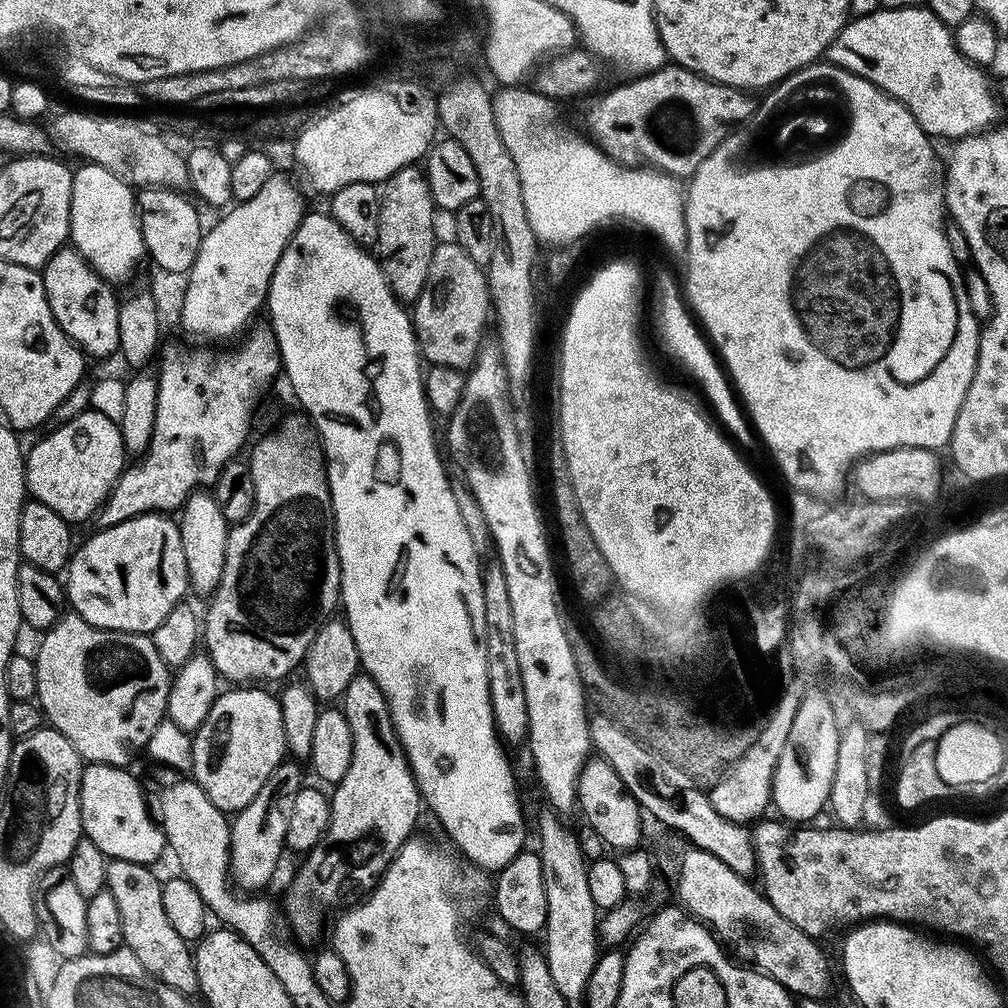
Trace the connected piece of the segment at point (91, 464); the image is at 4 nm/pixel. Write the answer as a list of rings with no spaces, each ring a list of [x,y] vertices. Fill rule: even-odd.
[[[87,410],[47,434],[49,436],[42,437],[26,452],[24,483],[27,495],[50,506],[50,510],[63,520],[77,522],[91,516],[93,519],[126,467],[119,423],[104,412]]]

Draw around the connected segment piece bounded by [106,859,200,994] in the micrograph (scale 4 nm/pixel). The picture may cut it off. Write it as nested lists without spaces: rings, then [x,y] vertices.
[[[109,859],[106,866],[106,890],[110,894],[114,894],[114,902],[118,902],[118,914],[122,918],[123,947],[129,948],[134,954],[134,958],[138,958],[138,962],[142,962],[142,966],[146,966],[148,973],[154,978],[158,978],[166,986],[185,994],[195,993],[199,989],[200,983],[196,973],[193,949],[190,947],[189,941],[184,940],[182,934],[178,934],[174,930],[174,926],[170,926],[170,921],[166,918],[166,909],[162,906],[162,890],[160,889],[162,880],[161,877],[156,877],[152,871],[153,869],[149,865],[129,860]]]

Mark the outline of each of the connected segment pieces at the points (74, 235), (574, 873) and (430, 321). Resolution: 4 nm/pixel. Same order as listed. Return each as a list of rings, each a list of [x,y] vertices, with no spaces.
[[[81,163],[72,174],[70,198],[71,247],[80,252],[90,267],[109,282],[124,280],[146,256],[133,189],[110,170],[97,164]]]
[[[544,810],[537,822],[540,835],[540,861],[542,878],[546,886],[546,922],[542,933],[542,951],[550,966],[550,978],[558,986],[558,994],[566,998],[570,1006],[579,1005],[586,994],[590,974],[598,959],[598,910],[594,898],[590,898],[588,864],[579,849],[577,833],[563,824],[561,817],[551,810]]]
[[[455,242],[437,243],[434,258],[430,258],[430,274],[422,294],[418,294],[415,304],[411,305],[410,315],[412,329],[416,332],[416,344],[420,348],[420,355],[428,364],[440,366],[454,366],[461,370],[468,370],[476,360],[481,345],[485,343],[484,326],[490,320],[492,299],[488,289],[488,273],[462,246]]]

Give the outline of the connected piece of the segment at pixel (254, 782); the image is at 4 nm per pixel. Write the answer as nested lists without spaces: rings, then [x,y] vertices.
[[[232,686],[227,690],[221,691],[217,695],[214,706],[210,706],[210,714],[206,714],[206,722],[202,722],[202,726],[192,736],[192,767],[190,769],[191,779],[196,781],[198,786],[202,786],[202,790],[206,794],[206,798],[210,798],[210,802],[214,802],[214,806],[218,806],[226,814],[235,814],[241,812],[250,801],[258,794],[258,790],[262,790],[262,786],[266,786],[266,778],[270,778],[270,774],[281,760],[286,756],[286,745],[284,743],[284,731],[282,730],[282,710],[280,709],[280,701],[275,695],[272,696],[268,692],[263,692],[260,686]]]

